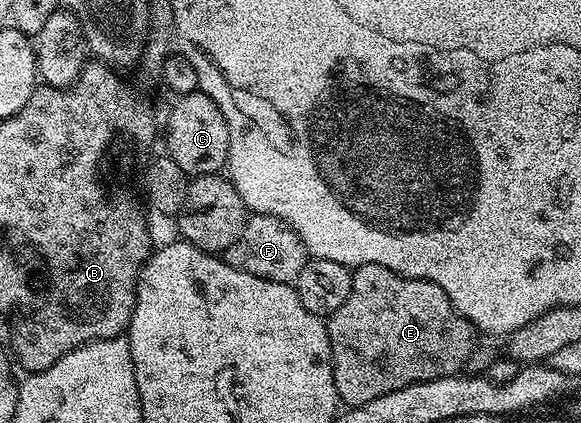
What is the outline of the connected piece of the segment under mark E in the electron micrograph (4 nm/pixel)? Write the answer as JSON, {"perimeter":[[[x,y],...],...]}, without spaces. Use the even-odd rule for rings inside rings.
{"perimeter":[[[362,265],[352,271],[350,297],[346,297],[346,301],[342,301],[342,305],[338,305],[338,309],[334,309],[334,313],[327,316],[326,326],[330,349],[332,350],[332,368],[334,369],[336,398],[341,404],[348,407],[361,407],[362,405],[366,405],[366,401],[374,401],[374,397],[386,397],[386,393],[394,393],[394,389],[402,389],[406,385],[414,385],[418,381],[430,381],[443,375],[457,374],[463,368],[460,366],[463,363],[465,366],[471,360],[472,352],[478,346],[478,340],[476,340],[478,332],[472,326],[472,322],[456,312],[454,305],[450,301],[450,297],[446,297],[446,293],[442,293],[442,289],[438,289],[438,285],[434,285],[434,281],[407,279],[390,269],[386,269],[382,265]]]}

